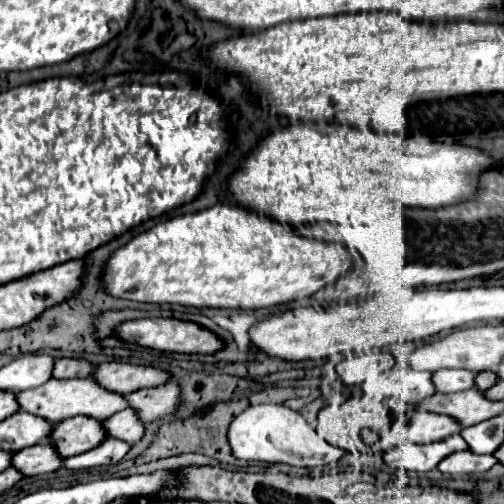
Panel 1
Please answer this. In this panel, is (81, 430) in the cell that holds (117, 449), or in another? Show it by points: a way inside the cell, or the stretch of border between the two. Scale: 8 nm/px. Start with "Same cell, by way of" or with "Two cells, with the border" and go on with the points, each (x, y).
Two cells, with the border (63, 460), (94, 449), (94, 447), (100, 445), (107, 438)

